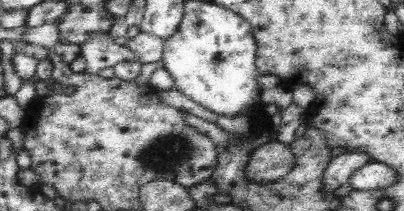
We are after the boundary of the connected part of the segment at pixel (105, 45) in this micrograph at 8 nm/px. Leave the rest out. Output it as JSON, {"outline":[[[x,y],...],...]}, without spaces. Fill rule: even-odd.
{"outline":[[[105,35],[104,37],[91,37],[87,42],[85,42],[85,44],[83,44],[80,54],[86,60],[85,68],[83,68],[83,73],[85,74],[97,73],[101,68],[111,68],[111,66],[113,67],[118,62],[123,61],[139,62],[143,64],[142,60],[140,60],[140,56],[135,53],[135,51],[114,44],[111,35]]]}

